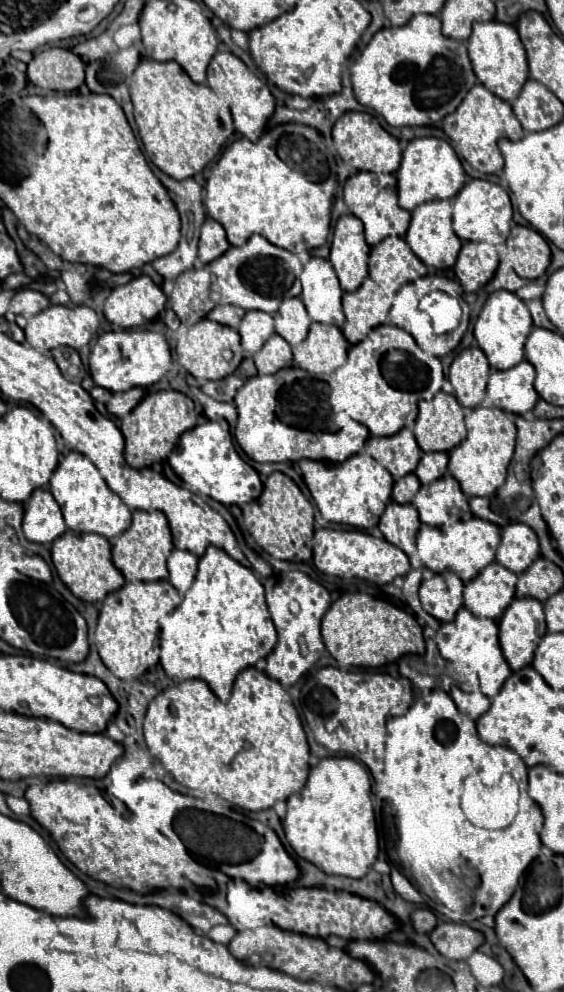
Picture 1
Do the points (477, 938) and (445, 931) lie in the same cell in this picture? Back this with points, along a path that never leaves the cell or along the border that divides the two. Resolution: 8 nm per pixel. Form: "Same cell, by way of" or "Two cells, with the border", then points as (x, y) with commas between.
Same cell, by way of (461, 930)

